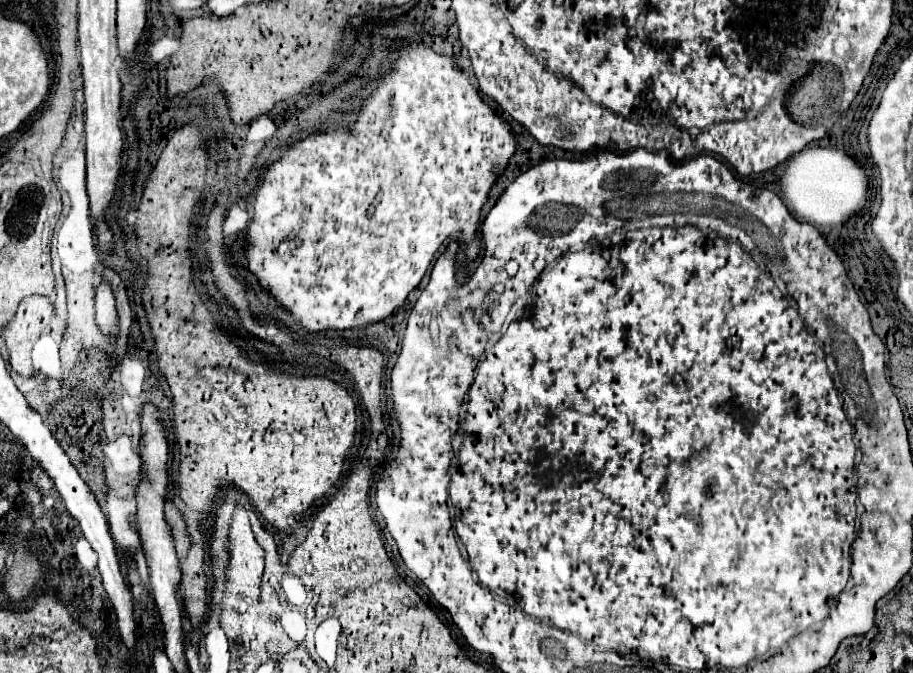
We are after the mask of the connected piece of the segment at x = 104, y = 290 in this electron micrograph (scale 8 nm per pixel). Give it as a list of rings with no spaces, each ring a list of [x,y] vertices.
[[[107,283],[99,285],[97,295],[95,295],[95,309],[97,309],[97,323],[99,327],[115,335],[117,333],[117,311],[115,311],[115,297],[111,293],[111,287]]]

